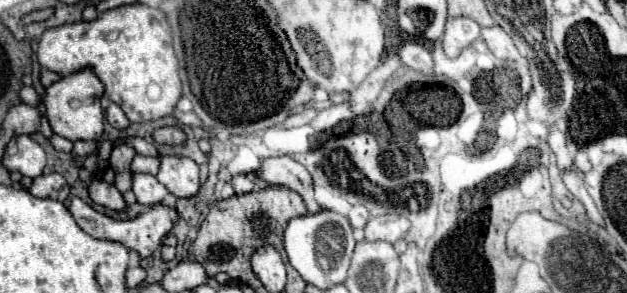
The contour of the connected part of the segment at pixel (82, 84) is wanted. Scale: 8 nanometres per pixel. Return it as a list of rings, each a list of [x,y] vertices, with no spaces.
[[[81,68],[69,76],[59,78],[53,82],[49,88],[45,88],[45,116],[49,120],[49,126],[53,134],[59,134],[71,142],[75,140],[99,140],[103,134],[103,96],[105,96],[105,86],[103,82],[95,76],[93,68]]]

